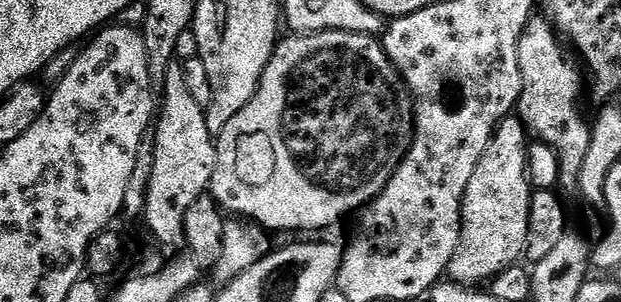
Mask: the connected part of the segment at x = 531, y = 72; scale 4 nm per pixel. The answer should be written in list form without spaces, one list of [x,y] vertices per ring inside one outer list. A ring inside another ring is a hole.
[[[545,18],[537,19],[530,19],[529,27],[519,38],[521,97],[517,100],[515,112],[536,139],[549,144],[557,152],[561,163],[560,187],[573,190],[579,182],[579,170],[587,153],[590,133],[590,125],[587,120],[585,124],[577,105],[581,92],[583,96],[583,68],[578,57],[567,51],[552,23]]]

